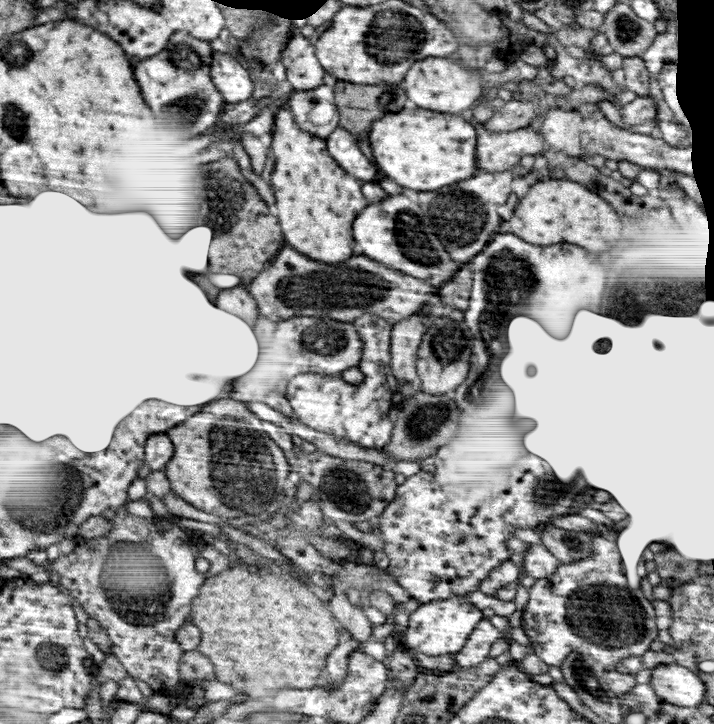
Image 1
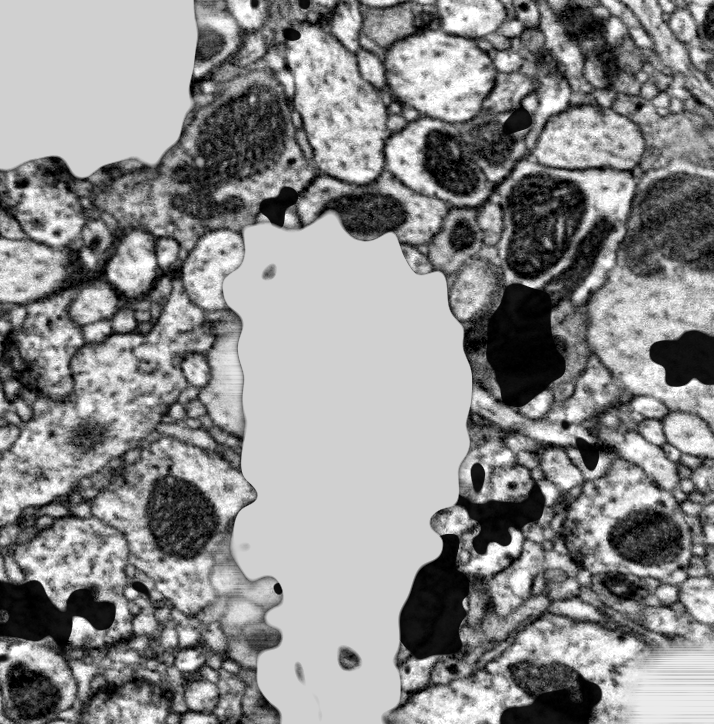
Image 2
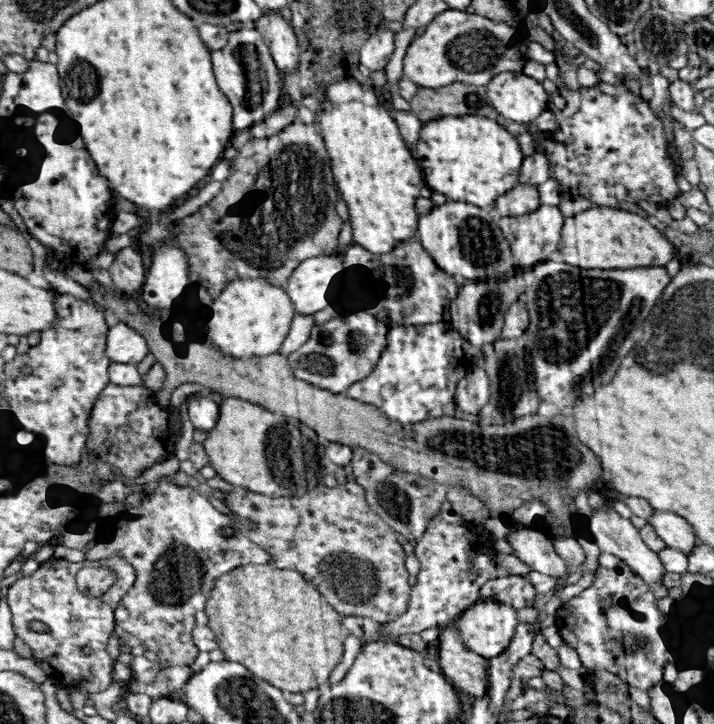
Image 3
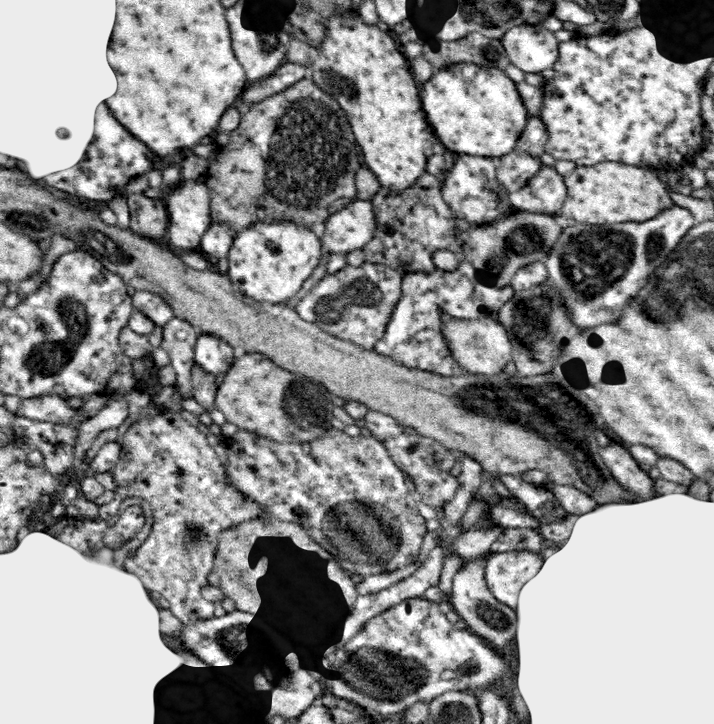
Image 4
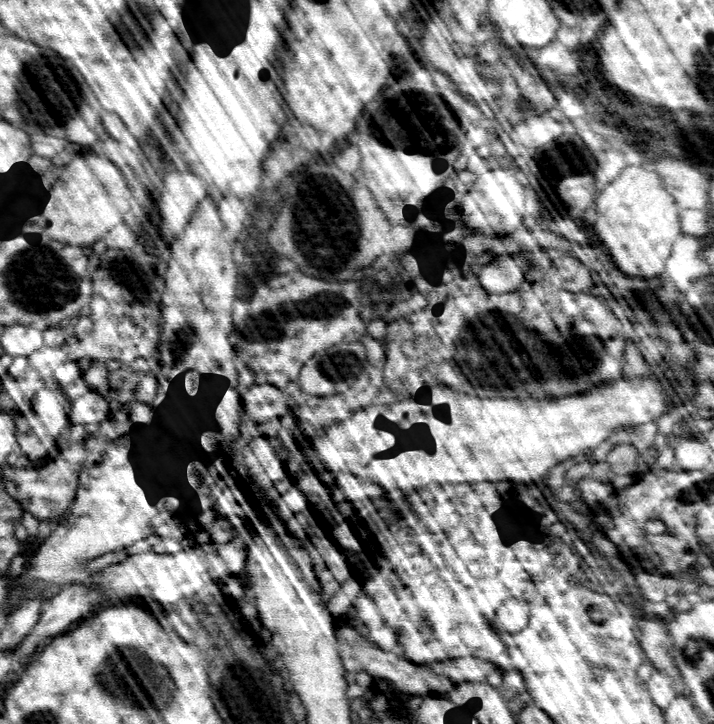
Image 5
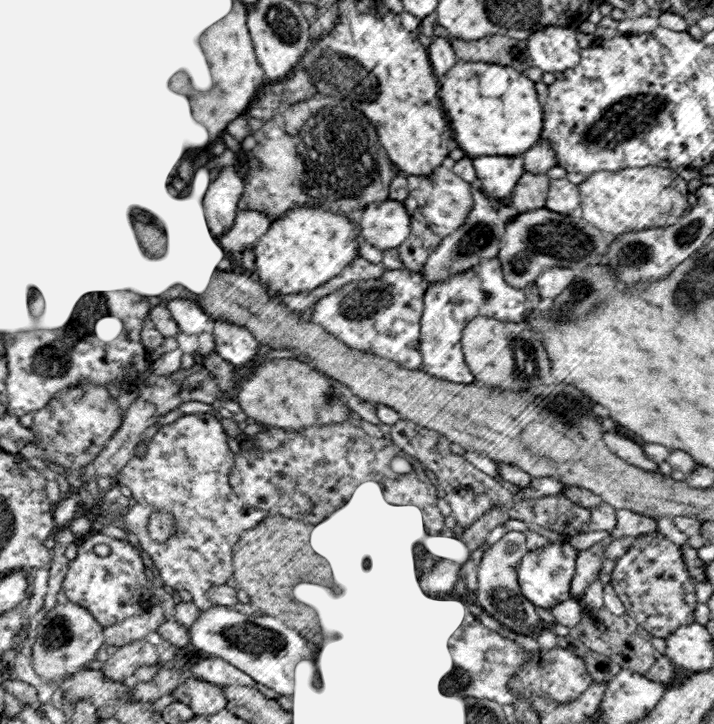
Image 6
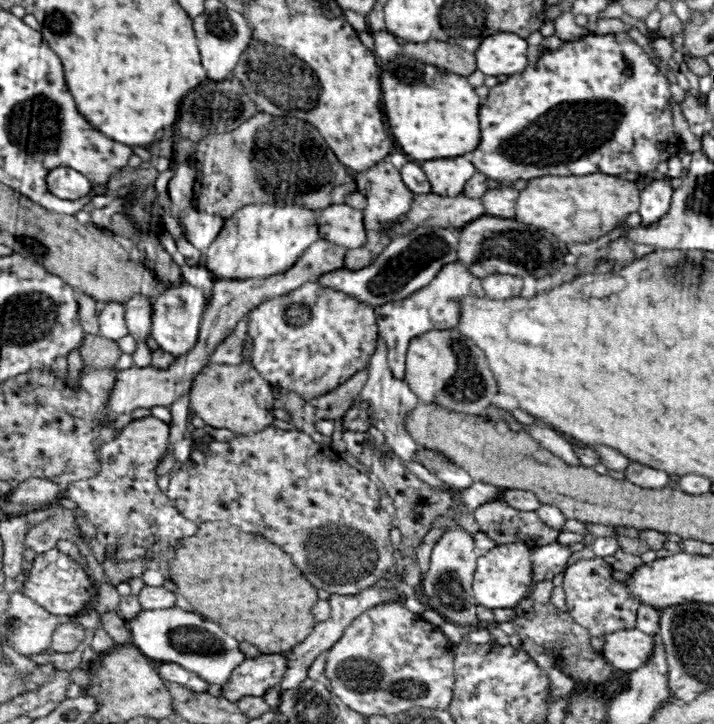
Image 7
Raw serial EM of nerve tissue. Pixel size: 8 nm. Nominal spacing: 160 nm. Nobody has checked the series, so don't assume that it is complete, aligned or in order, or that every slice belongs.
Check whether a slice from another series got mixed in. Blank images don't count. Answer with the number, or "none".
5

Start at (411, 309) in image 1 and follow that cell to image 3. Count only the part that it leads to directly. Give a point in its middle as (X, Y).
(402, 287)

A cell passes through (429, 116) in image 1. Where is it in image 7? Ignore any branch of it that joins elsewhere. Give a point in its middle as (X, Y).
(433, 115)

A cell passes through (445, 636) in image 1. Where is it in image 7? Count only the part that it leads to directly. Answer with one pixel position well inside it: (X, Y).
(502, 577)

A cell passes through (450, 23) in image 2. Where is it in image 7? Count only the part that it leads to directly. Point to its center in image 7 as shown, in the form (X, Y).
(503, 54)

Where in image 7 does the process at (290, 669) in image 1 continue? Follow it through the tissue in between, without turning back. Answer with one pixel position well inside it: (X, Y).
(248, 587)

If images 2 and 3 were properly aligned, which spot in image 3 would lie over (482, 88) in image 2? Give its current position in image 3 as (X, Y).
(521, 179)

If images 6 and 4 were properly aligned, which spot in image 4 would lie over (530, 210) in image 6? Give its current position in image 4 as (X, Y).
(506, 206)

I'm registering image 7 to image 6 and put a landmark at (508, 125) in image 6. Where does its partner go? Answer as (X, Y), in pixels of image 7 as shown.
(455, 133)

